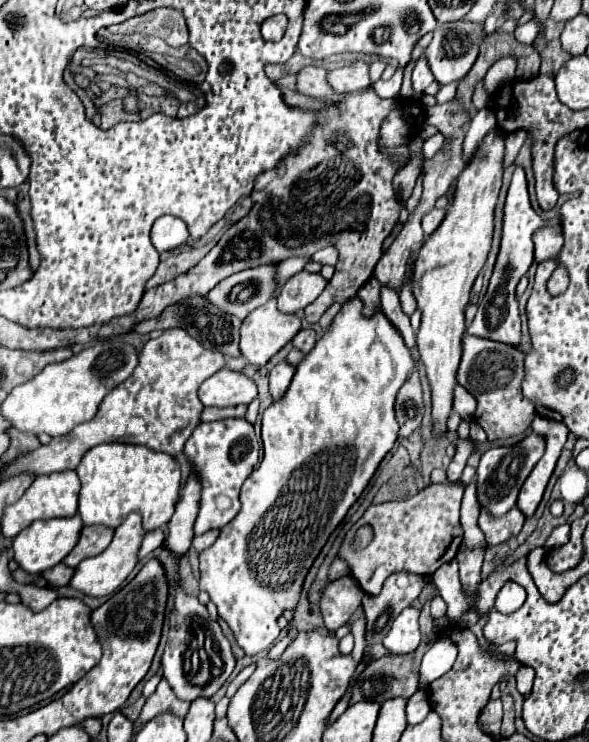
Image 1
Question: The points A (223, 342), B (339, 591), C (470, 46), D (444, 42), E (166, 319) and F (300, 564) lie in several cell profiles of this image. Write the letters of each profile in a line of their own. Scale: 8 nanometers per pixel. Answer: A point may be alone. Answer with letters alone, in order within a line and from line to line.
A E
B
C D
F

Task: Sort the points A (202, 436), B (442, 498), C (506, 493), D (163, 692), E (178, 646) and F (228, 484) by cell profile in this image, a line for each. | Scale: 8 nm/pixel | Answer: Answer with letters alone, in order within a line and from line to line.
A F
B
C
D
E

